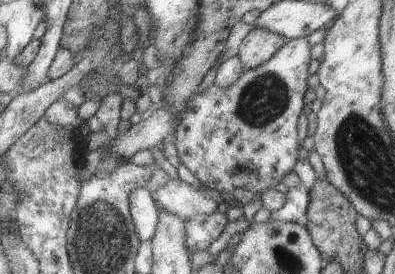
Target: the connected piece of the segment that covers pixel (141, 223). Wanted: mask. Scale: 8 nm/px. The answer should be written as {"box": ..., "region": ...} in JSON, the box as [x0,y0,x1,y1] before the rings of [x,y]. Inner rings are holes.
{"box":[129,185,158,241],"region":[[[138,185],[129,195],[131,216],[140,241],[150,241],[158,225],[158,207],[151,190],[146,185]]]}

